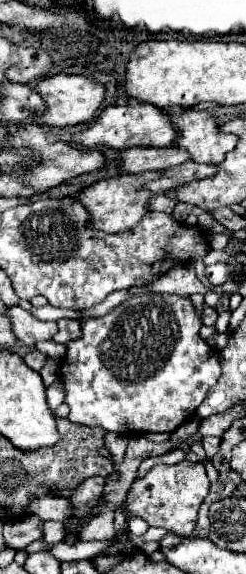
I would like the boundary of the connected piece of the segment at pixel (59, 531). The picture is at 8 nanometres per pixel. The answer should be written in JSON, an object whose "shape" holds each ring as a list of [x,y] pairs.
{"shape":[[[49,520],[49,522],[45,522],[43,524],[45,528],[45,538],[47,538],[47,544],[57,544],[57,542],[61,542],[63,538],[65,538],[65,524],[63,522],[53,522],[53,520]]]}

